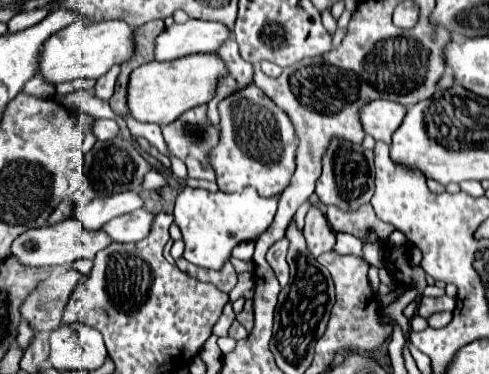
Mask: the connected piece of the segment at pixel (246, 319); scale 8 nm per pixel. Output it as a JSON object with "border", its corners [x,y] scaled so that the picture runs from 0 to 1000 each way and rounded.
{"border":[[[501,805],[501,821],[497,821],[497,832],[485,842],[485,858],[489,858],[505,885],[517,880],[517,864],[521,864],[521,853],[517,853],[517,805]]]}

